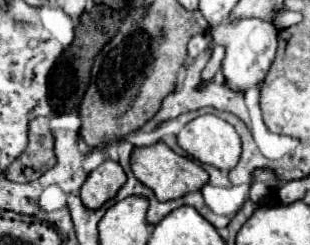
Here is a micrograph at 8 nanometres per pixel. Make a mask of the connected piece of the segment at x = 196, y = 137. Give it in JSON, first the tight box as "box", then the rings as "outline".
{"box":[177,115,241,171],"outline":[[[199,115],[177,135],[179,145],[197,161],[231,171],[241,155],[241,139],[235,127],[217,115]]]}

